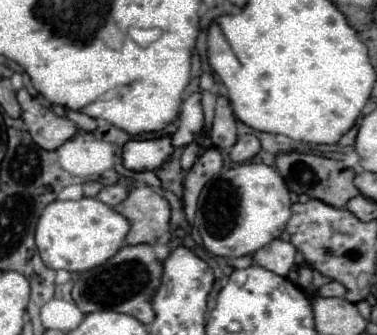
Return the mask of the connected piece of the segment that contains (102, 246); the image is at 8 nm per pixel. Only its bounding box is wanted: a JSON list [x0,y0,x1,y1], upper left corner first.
[36,197,130,271]

